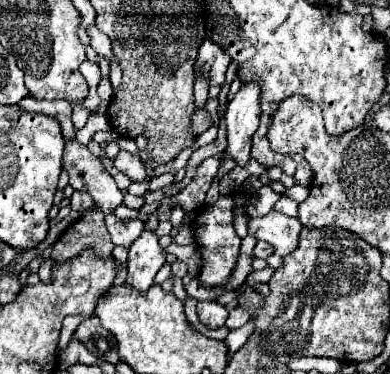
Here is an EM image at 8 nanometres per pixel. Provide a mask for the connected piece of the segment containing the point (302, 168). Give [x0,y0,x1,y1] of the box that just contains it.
[291,154,313,186]

